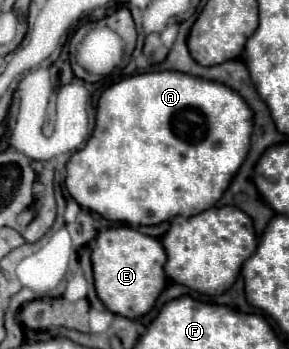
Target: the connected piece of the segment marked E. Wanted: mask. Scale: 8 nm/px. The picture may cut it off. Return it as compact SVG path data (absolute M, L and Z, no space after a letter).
M118 226L98 232L92 248L92 268L94 268L94 288L102 304L120 316L140 318L144 316L160 296L166 286L164 264L166 252L158 238L146 236L134 228Z

